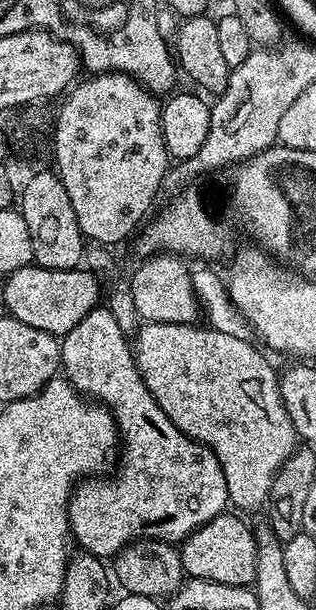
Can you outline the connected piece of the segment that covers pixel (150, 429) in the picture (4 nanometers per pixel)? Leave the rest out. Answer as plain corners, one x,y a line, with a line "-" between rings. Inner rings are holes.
96,305
69,333
61,339
61,371
79,394
88,400
103,404
119,425
121,436
121,463
123,468
116,479
88,477
76,486
67,500
67,520
74,542
82,550
104,561
114,560
119,552
138,539
159,539
162,543
178,544
188,539
197,528
213,521
213,517
228,510
227,482
221,473
221,461
203,443
190,439
157,405
153,393
145,385
135,364
129,337
117,325
108,307

